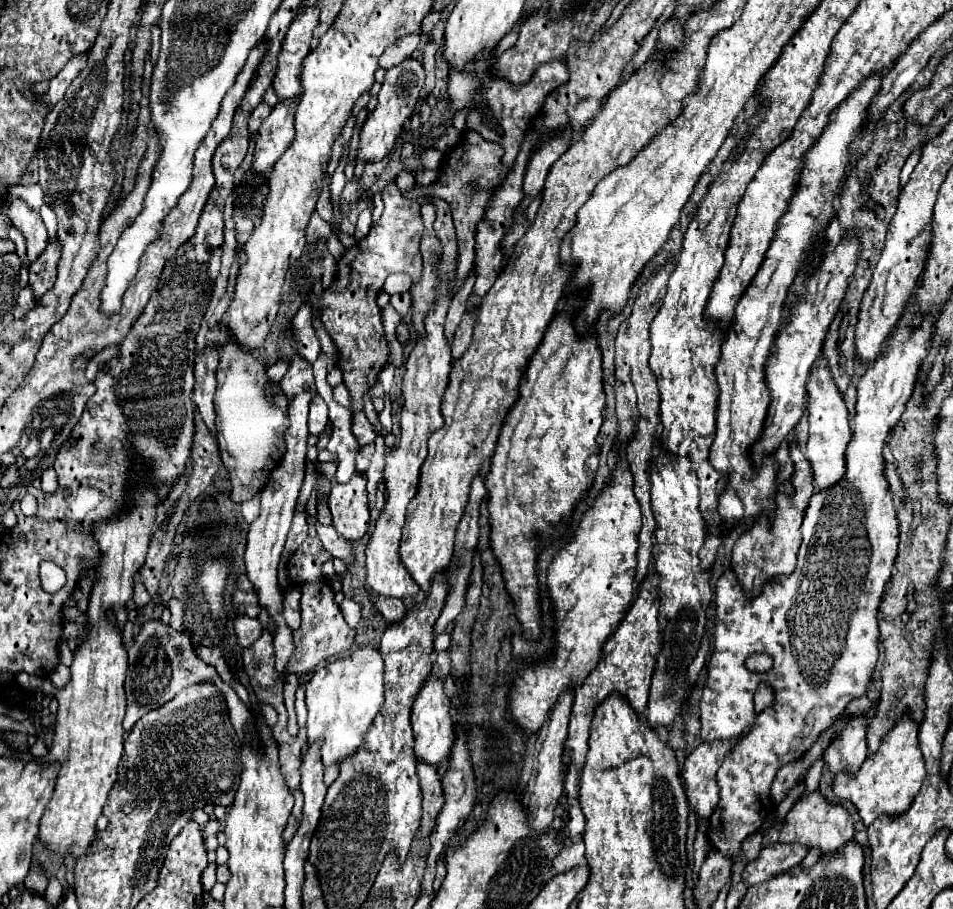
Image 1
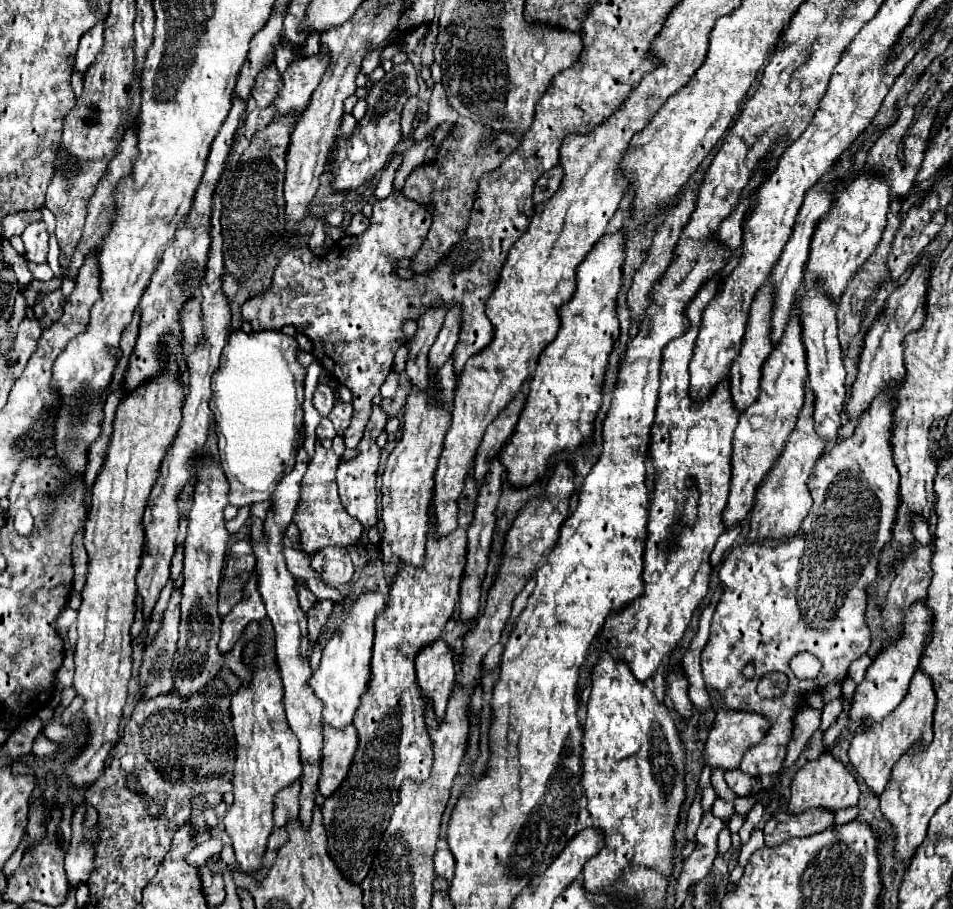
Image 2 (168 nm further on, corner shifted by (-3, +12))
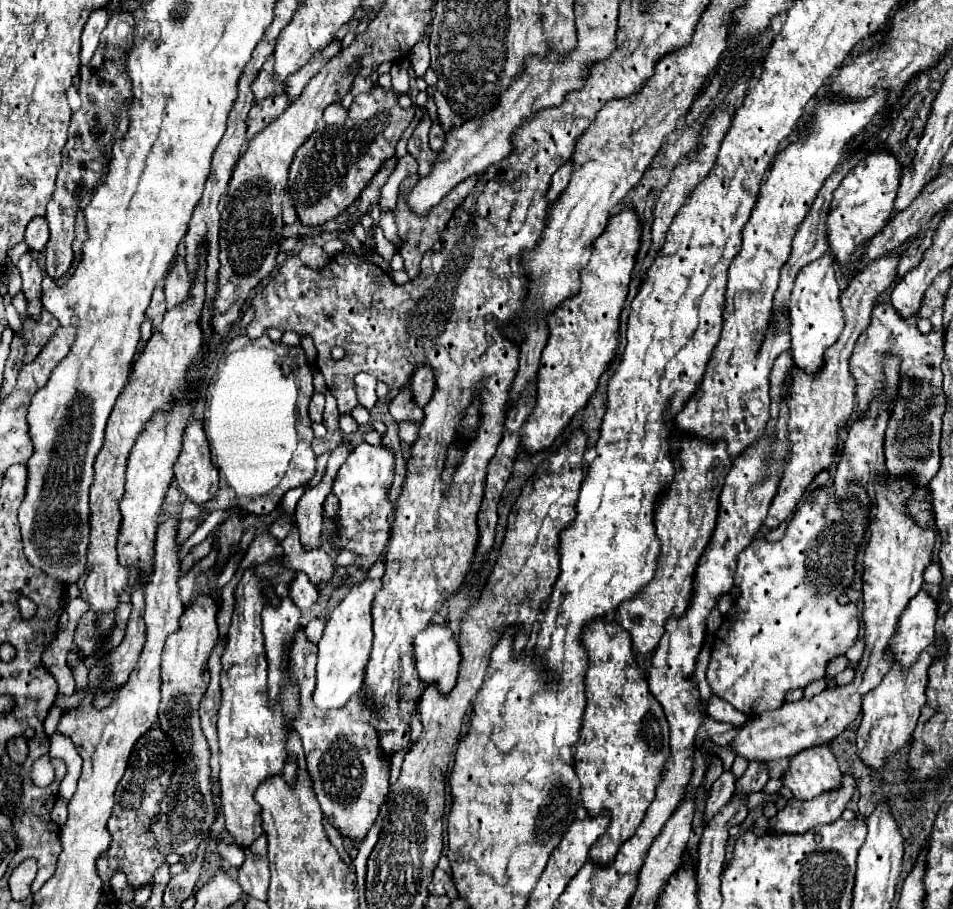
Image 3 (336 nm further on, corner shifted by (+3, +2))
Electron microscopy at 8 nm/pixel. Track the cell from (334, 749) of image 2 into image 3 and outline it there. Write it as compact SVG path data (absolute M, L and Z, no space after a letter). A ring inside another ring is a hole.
M302 626L294 636L290 652L292 684L300 688L300 712L292 720L292 728L302 738L308 772L322 812L328 816L328 822L342 832L342 836L350 836L350 840L360 844L376 824L380 806L386 800L390 788L390 756L382 752L378 742L380 734L370 724L376 712L368 712L366 704L360 704L356 696L352 696L344 708L330 712L320 712L320 708L316 708L312 700L312 688L316 686L316 654L318 648L308 640Z

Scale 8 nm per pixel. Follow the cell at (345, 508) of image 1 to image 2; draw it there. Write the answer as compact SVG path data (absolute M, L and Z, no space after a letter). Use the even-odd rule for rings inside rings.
M380 406L372 408L370 414L370 422L364 430L364 436L358 444L358 456L352 462L342 462L338 466L338 474L336 474L336 484L338 484L338 494L342 500L342 506L346 508L346 512L350 516L354 516L356 520L362 522L364 528L370 528L372 524L378 522L378 508L376 508L376 474L378 474L378 464L380 464L380 448L374 444L376 436L384 430L386 426L386 412Z

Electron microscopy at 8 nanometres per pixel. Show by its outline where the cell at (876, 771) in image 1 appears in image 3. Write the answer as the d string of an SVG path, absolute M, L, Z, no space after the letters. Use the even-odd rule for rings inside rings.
M930 644L910 668L902 668L896 662L882 678L882 682L862 698L862 724L858 728L856 742L862 760L872 768L880 768L896 750L900 750L912 738L920 712L926 704L926 684L928 668L932 664L932 652L936 652L936 648L932 648Z

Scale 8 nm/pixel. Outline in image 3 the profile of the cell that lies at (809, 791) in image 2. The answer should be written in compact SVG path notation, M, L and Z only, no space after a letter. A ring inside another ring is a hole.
M814 746L810 750L802 750L800 754L790 758L790 768L784 774L782 782L786 788L792 790L796 800L812 800L814 796L820 796L828 790L834 790L840 786L842 780L842 772L838 768L838 762L832 754L832 750L828 746Z

